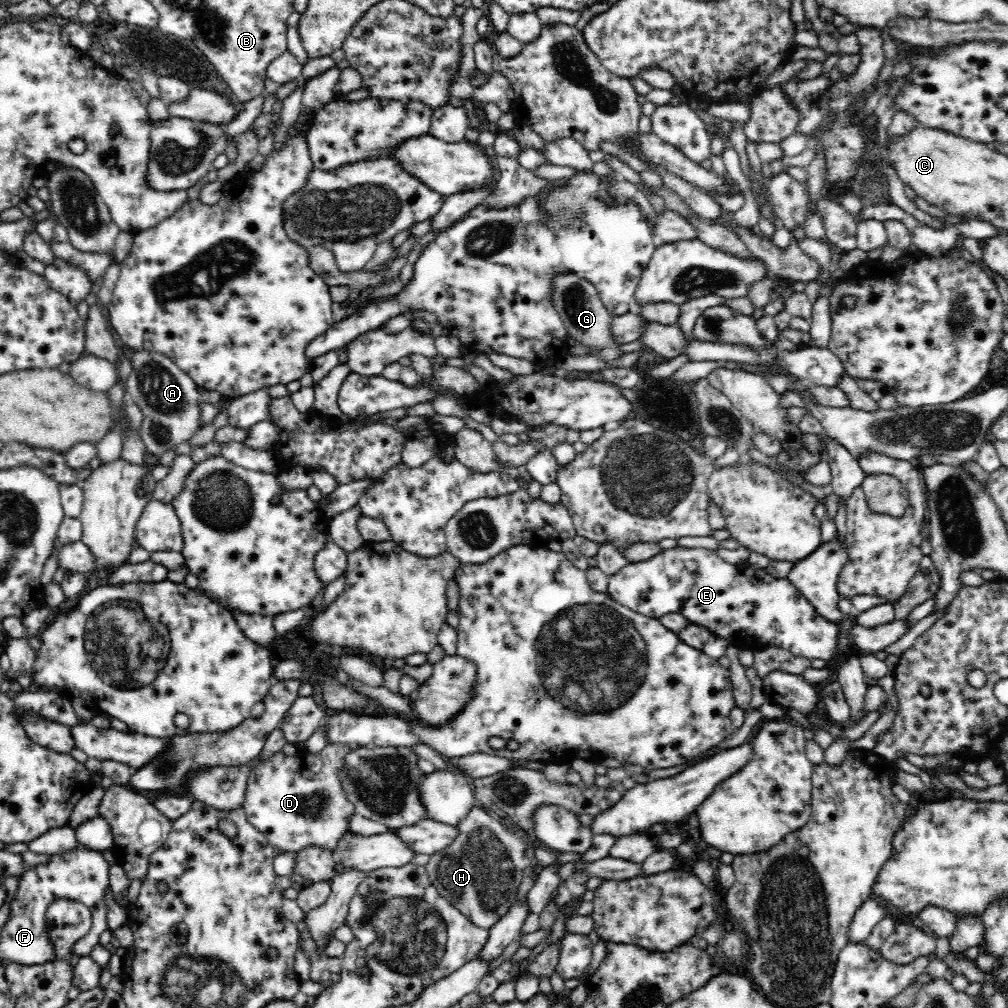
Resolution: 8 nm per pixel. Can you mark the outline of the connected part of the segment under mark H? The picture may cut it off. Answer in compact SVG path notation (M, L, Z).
M480 805L472 808L470 816L466 816L466 820L458 825L460 833L454 842L444 850L432 855L425 866L436 891L480 928L489 929L497 920L500 920L502 915L508 912L510 904L518 896L519 886L523 880L524 866L537 862L536 857L534 857L534 850L530 845L517 835L508 832L505 825L509 824L486 812Z

